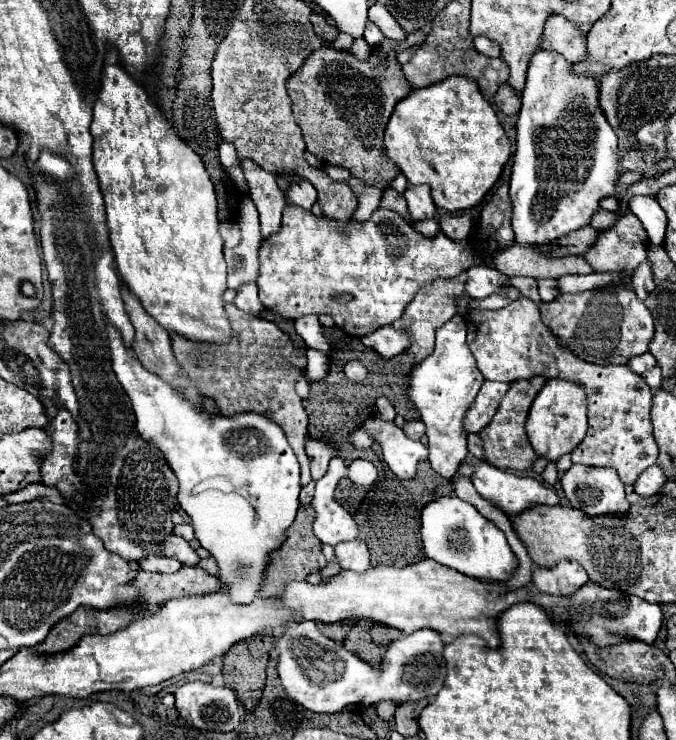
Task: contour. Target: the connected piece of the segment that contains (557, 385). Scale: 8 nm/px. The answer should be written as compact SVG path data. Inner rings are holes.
M550 379L538 397L534 399L530 407L530 415L526 421L526 433L528 439L536 451L536 455L546 457L548 461L556 463L562 455L572 453L580 441L586 435L588 429L588 419L586 419L586 393L584 387L572 383L572 381L562 381L562 379Z

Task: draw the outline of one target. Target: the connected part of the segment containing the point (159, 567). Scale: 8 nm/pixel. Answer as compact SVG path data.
M146 555L140 559L140 567L144 571L152 571L152 573L176 573L182 567L182 563L178 559L170 559L170 557Z

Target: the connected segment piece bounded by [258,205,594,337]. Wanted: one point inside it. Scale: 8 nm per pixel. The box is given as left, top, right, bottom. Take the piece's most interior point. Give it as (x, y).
(383, 263)

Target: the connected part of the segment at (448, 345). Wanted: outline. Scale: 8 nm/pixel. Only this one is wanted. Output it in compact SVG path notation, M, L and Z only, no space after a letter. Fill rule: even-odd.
M462 315L452 317L446 325L436 331L434 351L416 363L408 373L408 399L420 411L422 421L426 423L428 437L428 461L436 473L444 479L452 479L466 457L466 431L462 427L462 419L476 399L480 387L484 383L482 373L476 367L476 359L472 357L466 343L466 321Z

